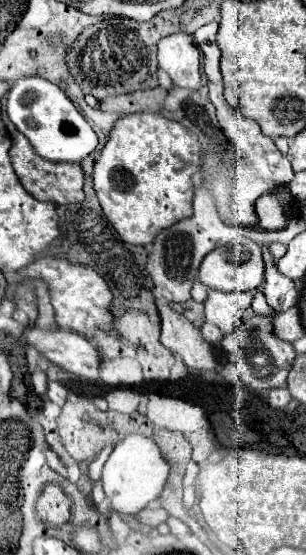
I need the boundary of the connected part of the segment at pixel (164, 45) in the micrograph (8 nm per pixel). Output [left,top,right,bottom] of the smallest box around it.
[158,34,202,92]

